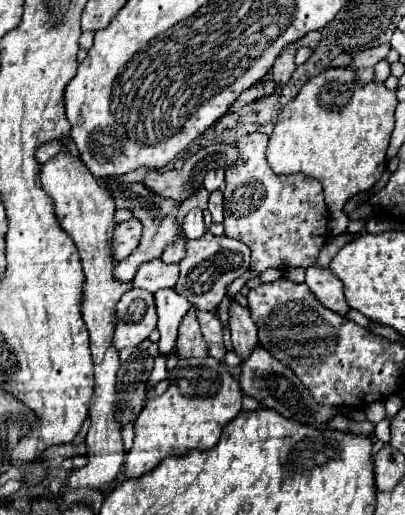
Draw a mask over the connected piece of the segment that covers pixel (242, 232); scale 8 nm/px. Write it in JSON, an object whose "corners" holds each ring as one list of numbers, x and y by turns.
{"corners":[[249,133,237,141,241,151,237,163,225,171,227,189,225,197,225,235,243,241,251,249,251,269,263,273,267,269,291,269,309,267,317,261,321,247,327,243,327,221,329,213,323,203,321,183,297,173,297,175,275,175,265,159,265,143,269,137,265,133]]}

